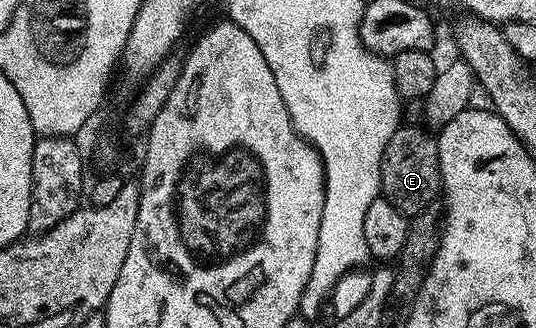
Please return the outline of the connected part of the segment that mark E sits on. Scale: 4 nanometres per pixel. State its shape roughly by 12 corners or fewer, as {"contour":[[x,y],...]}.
{"contour":[[408,124],[386,144],[380,189],[413,216],[439,195],[435,137]]}

